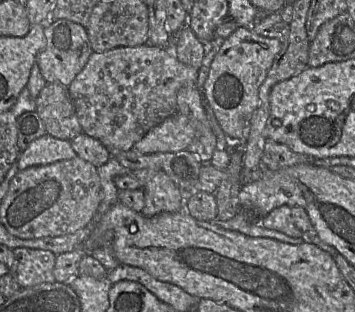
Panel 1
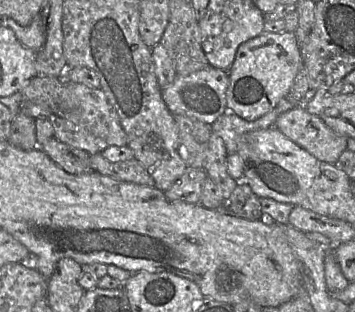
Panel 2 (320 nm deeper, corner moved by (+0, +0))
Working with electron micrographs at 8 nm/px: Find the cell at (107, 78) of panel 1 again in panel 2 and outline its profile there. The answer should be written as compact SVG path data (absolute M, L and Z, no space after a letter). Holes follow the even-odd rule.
M210 67L189 75L177 75L171 84L162 88L162 97L175 117L188 116L213 124L227 110L226 93L229 81L228 71Z

